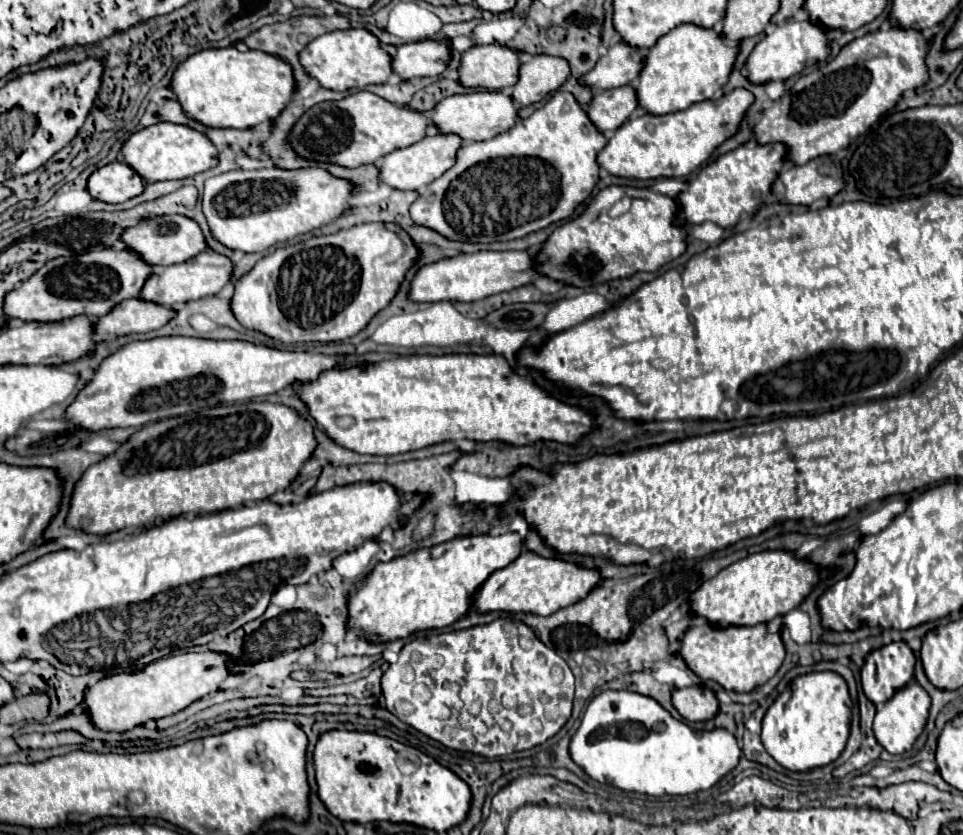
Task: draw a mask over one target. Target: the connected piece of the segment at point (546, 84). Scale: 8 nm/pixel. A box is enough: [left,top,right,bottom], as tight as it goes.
[513,56,571,108]

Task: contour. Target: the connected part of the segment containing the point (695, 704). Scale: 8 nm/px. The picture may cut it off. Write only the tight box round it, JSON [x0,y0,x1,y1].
[671,686,719,722]

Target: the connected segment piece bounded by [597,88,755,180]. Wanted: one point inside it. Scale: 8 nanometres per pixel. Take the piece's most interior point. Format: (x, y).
(673, 145)

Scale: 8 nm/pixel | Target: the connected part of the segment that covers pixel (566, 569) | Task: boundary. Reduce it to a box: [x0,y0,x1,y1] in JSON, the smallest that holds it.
[473,550,601,616]

